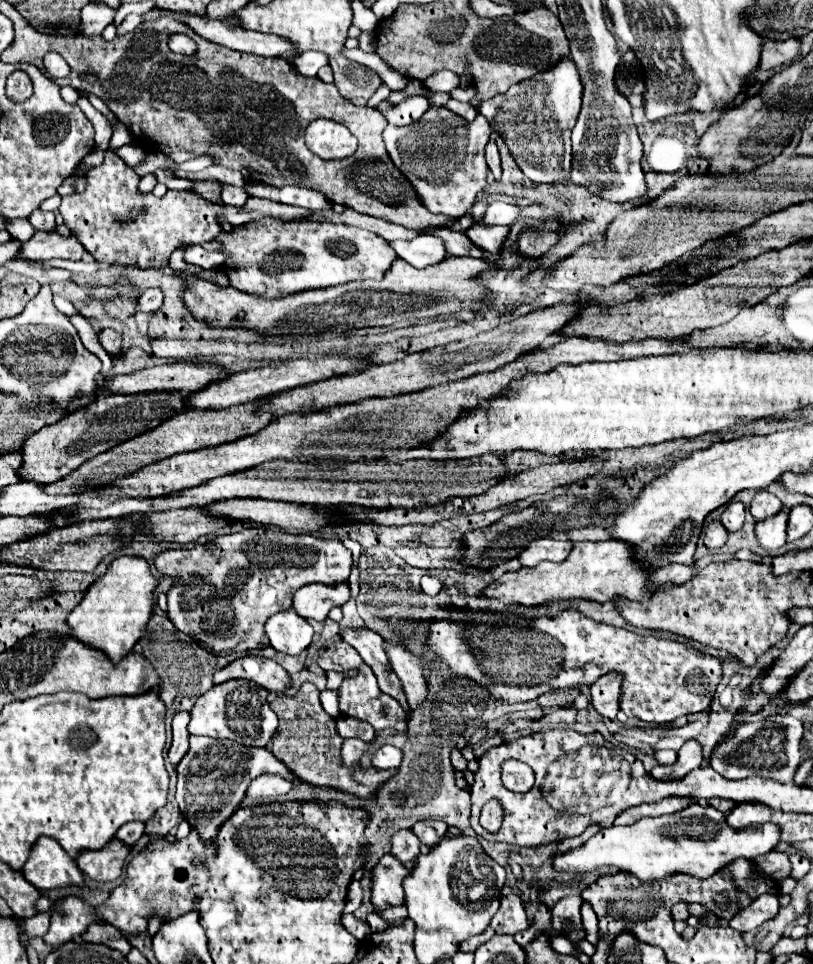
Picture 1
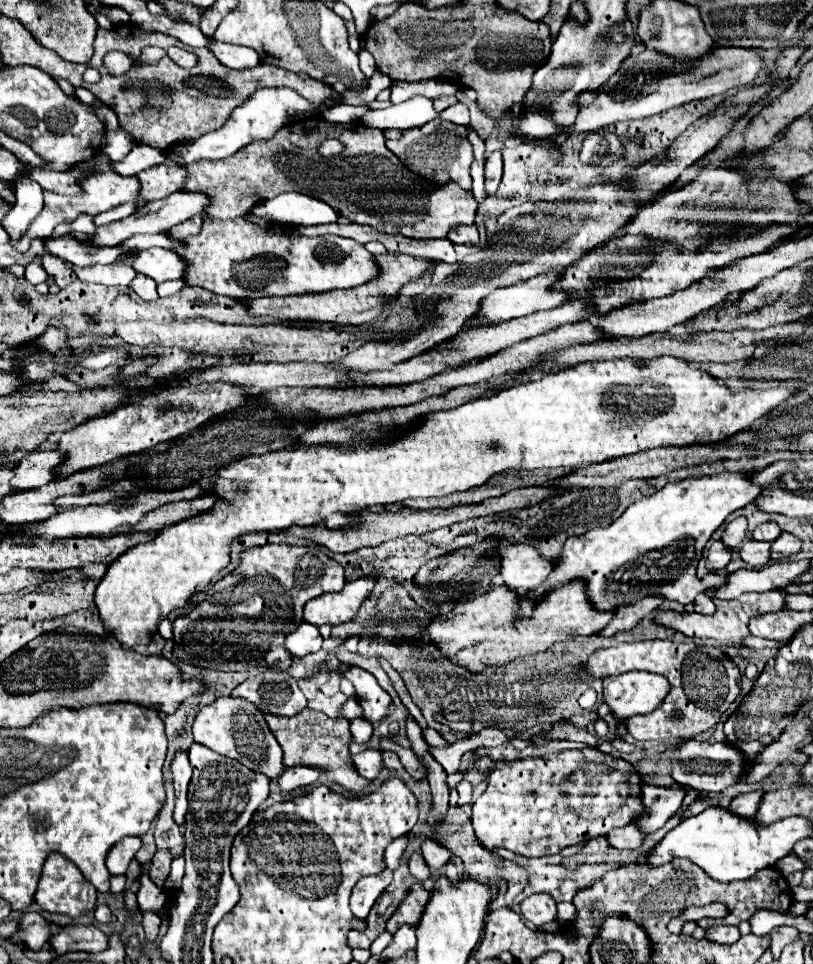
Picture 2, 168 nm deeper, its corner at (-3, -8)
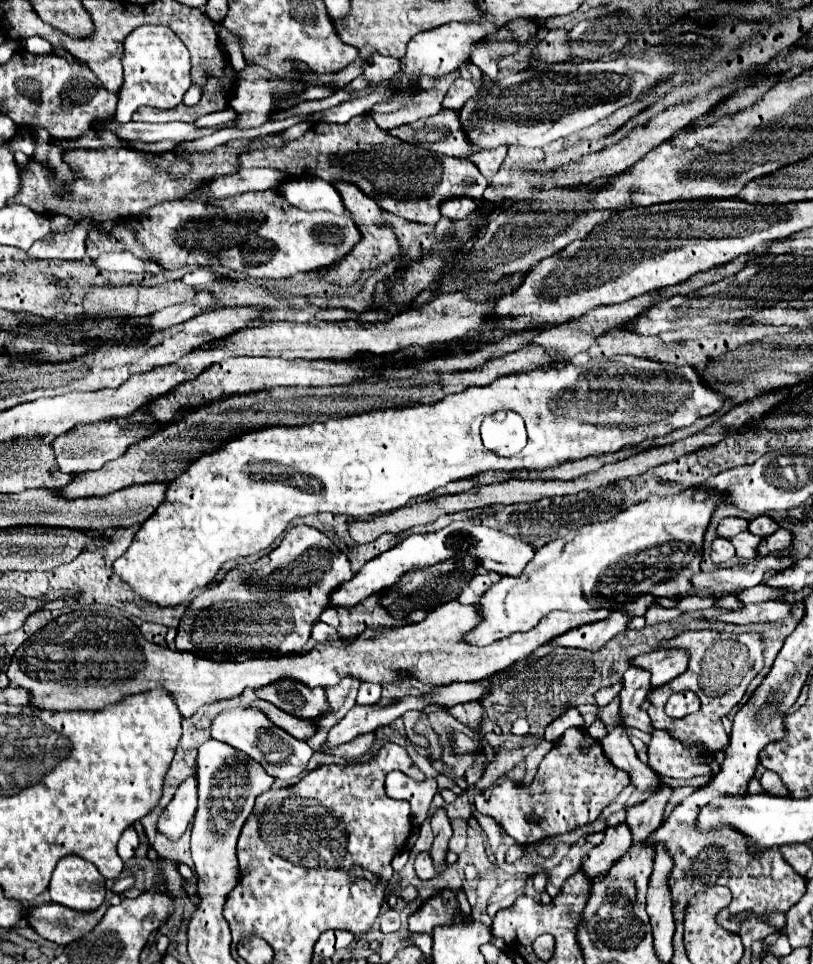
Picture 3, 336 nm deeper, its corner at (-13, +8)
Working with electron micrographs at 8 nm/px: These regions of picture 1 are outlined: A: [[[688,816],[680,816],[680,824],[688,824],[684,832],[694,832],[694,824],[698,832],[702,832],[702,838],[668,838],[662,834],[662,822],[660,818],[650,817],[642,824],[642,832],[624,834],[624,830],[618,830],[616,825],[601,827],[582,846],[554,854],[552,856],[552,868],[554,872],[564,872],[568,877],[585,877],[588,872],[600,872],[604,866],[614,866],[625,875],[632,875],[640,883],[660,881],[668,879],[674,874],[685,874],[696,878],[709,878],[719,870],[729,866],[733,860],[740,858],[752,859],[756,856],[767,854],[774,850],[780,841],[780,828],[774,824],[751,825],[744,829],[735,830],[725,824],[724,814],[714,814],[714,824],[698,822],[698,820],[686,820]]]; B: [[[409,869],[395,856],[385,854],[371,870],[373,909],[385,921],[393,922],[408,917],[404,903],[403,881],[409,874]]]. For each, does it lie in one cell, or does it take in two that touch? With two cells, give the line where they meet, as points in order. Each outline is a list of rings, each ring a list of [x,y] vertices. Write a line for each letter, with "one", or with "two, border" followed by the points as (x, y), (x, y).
A: one
B: two, border (403, 903), (391, 904), (375, 910)

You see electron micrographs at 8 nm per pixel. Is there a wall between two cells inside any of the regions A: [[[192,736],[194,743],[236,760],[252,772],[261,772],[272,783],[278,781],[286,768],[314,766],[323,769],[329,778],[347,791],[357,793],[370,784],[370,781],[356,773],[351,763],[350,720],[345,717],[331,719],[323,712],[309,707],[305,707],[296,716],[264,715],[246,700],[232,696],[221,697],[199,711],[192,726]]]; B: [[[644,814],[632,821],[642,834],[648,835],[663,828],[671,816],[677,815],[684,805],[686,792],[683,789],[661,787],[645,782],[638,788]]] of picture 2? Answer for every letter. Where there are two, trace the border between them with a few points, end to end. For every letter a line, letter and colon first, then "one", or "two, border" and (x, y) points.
A: two, border (264, 715), (264, 722), (282, 749), (282, 763), (286, 767)
B: one

